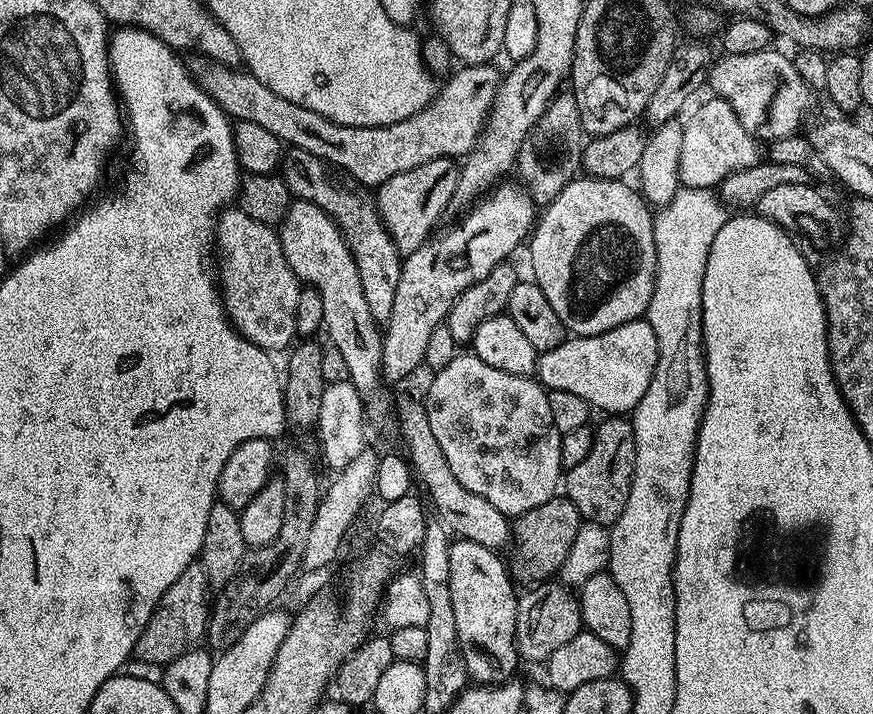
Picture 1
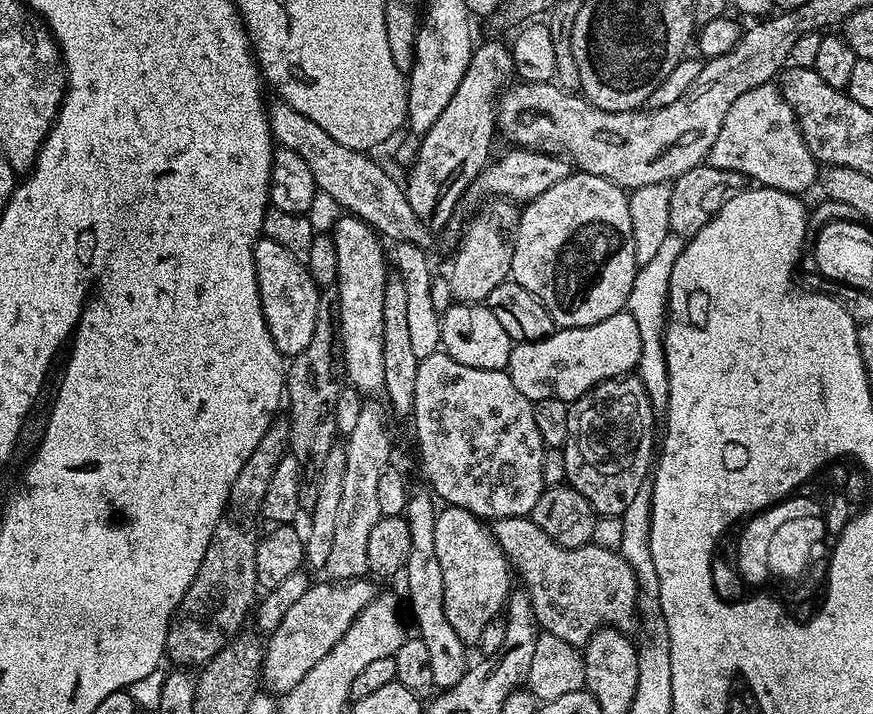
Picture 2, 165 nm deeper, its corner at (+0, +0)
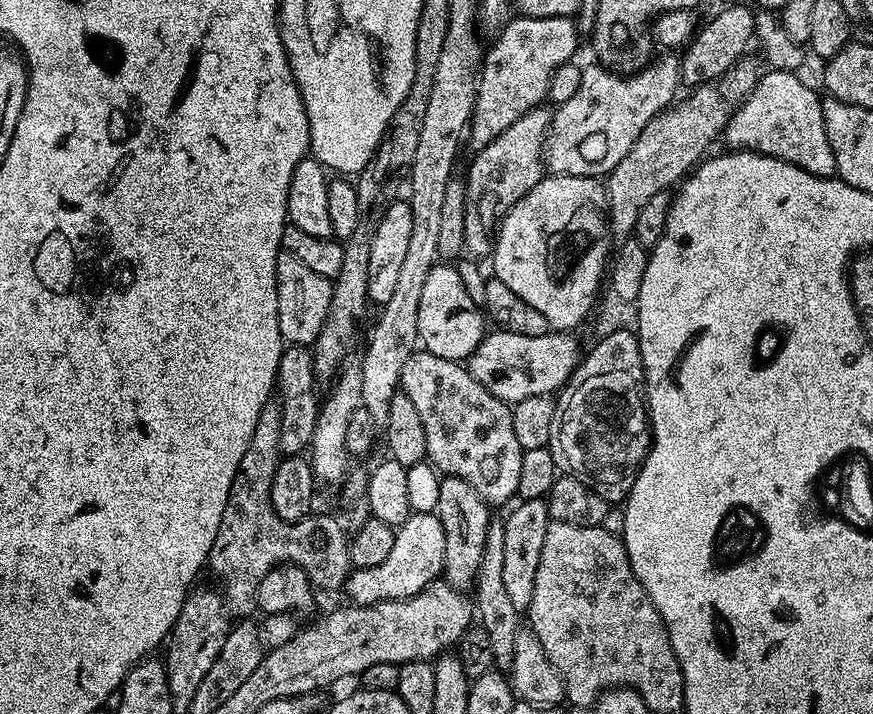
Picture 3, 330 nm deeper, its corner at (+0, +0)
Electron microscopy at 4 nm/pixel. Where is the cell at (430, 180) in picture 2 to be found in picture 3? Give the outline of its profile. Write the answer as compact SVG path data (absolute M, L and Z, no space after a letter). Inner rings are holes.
M517 15L499 29L498 35L492 49L489 52L487 49L483 55L476 85L476 109L472 111L470 121L470 140L472 136L476 150L498 138L502 130L514 126L522 114L545 103L553 74L573 59L578 31L575 19L566 16L530 18Z

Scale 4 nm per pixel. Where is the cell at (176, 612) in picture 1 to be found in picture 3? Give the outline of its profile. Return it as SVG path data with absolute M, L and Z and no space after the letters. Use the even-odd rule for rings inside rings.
M269 402L262 414L258 414L258 426L254 426L254 434L250 434L250 446L246 446L246 454L242 454L242 462L238 462L238 474L234 474L234 482L230 486L230 494L226 498L226 510L222 510L222 522L218 522L218 534L214 538L214 546L208 555L207 571L212 571L220 579L224 603L231 615L236 618L248 618L256 608L258 582L266 578L270 569L281 564L298 566L308 576L313 589L324 592L336 592L345 587L350 575L352 563L348 553L349 533L332 516L313 514L291 524L278 514L274 514L274 506L270 502L270 486L274 482L274 470L278 470L282 453L282 418L280 405Z

